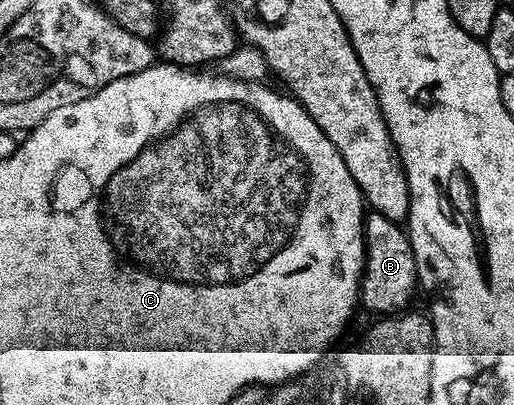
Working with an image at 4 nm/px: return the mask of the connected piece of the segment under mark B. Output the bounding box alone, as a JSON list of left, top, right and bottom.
[359,212,418,315]

